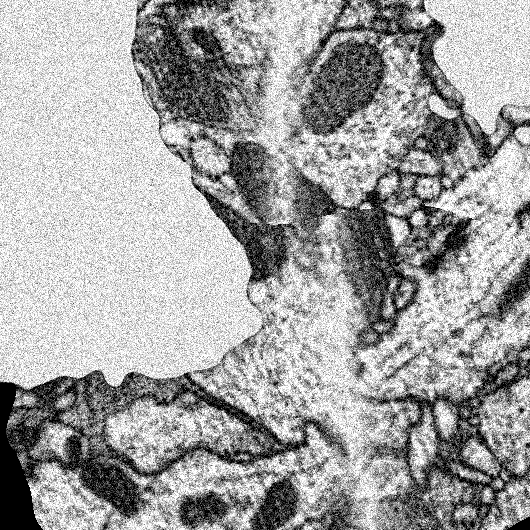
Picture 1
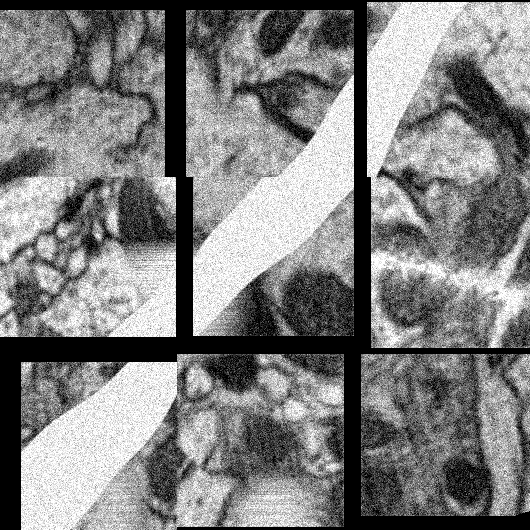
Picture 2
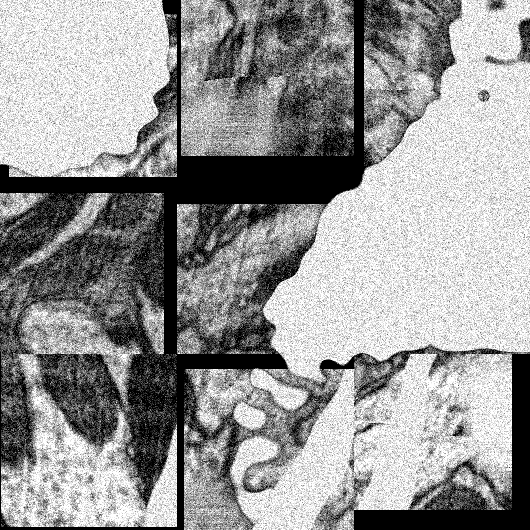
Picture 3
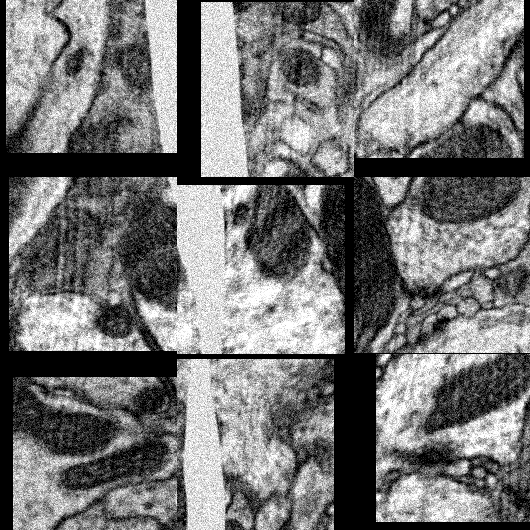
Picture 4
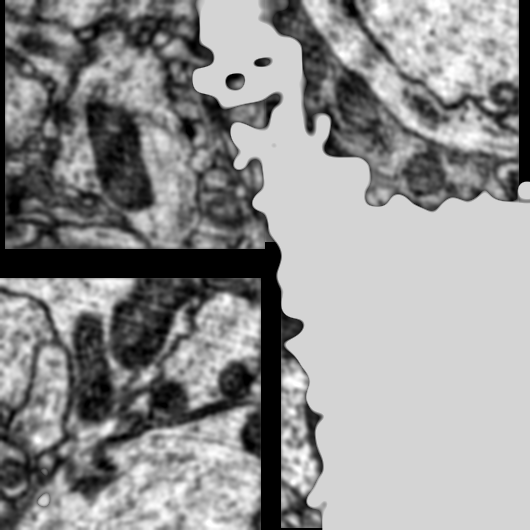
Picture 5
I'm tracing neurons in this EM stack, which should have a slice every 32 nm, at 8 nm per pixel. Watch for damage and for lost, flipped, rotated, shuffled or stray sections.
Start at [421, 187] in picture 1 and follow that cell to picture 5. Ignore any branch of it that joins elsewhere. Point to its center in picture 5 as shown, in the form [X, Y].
[201, 160]

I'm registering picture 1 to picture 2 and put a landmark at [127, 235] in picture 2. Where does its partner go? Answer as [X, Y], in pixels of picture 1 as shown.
[379, 222]

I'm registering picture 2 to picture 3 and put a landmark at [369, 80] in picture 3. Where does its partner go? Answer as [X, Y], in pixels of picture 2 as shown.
[330, 390]

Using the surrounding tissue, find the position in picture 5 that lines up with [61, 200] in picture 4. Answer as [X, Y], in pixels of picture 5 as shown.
[330, 49]

